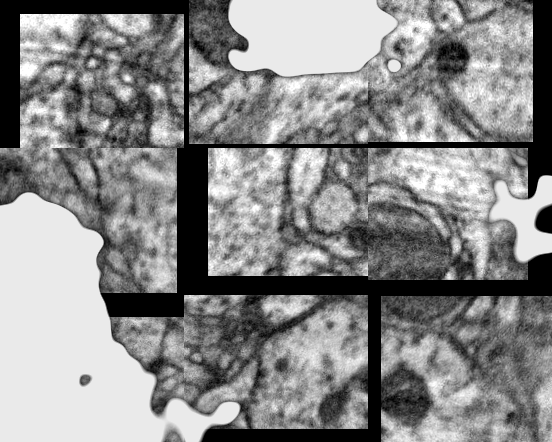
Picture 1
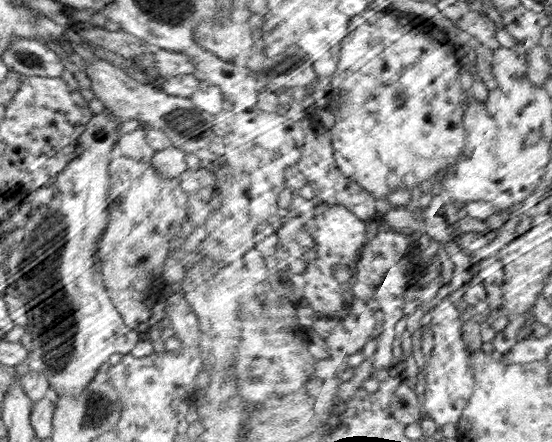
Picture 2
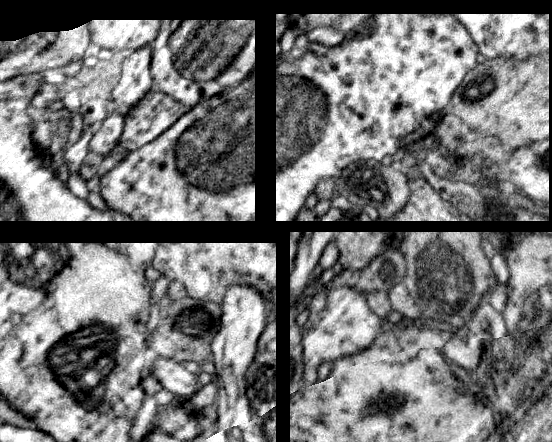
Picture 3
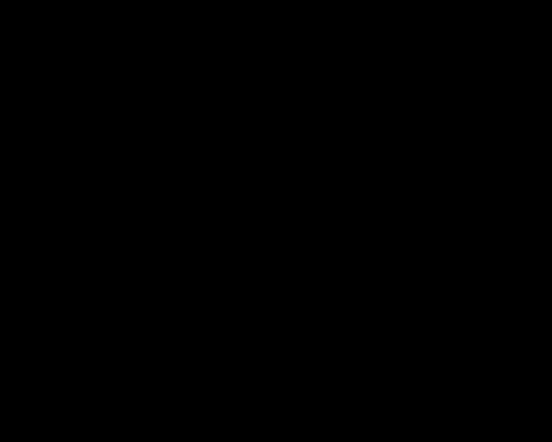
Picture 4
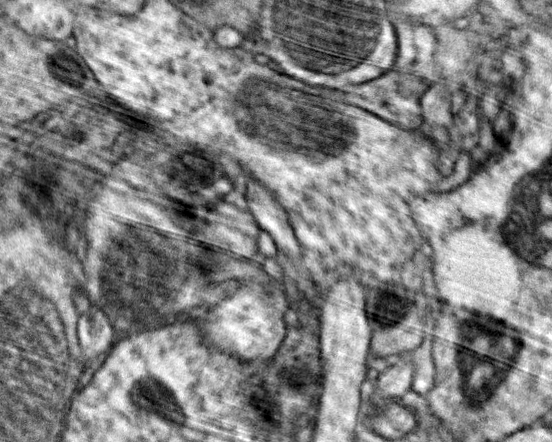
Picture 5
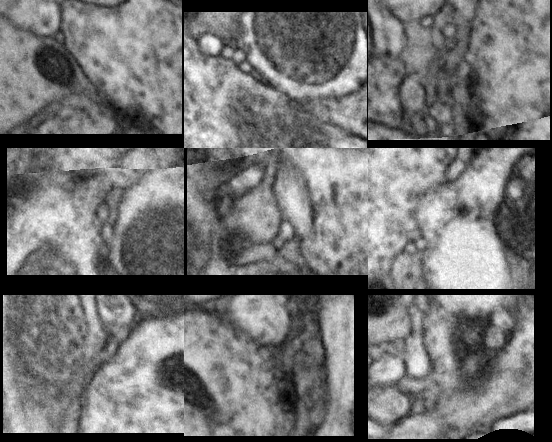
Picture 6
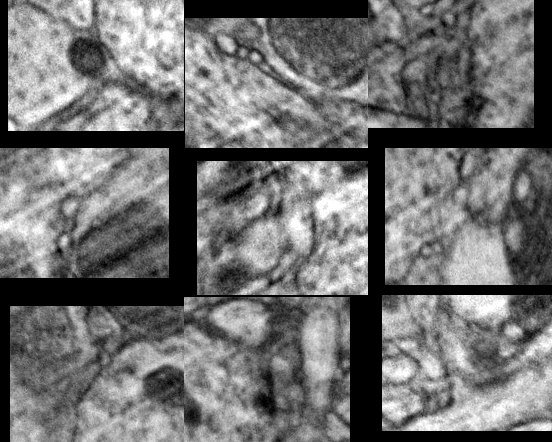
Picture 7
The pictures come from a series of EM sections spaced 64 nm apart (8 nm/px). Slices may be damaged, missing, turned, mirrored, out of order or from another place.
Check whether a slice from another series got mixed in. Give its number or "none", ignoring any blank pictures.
2

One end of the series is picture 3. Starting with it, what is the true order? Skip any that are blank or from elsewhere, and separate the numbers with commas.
3, 5, 6, 7, 1

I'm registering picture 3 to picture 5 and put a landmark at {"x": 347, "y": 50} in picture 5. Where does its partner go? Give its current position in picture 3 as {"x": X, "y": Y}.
{"x": 189, "y": 57}

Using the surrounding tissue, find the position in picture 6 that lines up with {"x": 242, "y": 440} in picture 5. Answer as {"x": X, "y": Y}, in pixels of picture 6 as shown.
{"x": 265, "y": 420}

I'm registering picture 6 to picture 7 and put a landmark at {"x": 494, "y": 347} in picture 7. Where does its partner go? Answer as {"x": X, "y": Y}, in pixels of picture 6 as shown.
{"x": 482, "y": 338}

